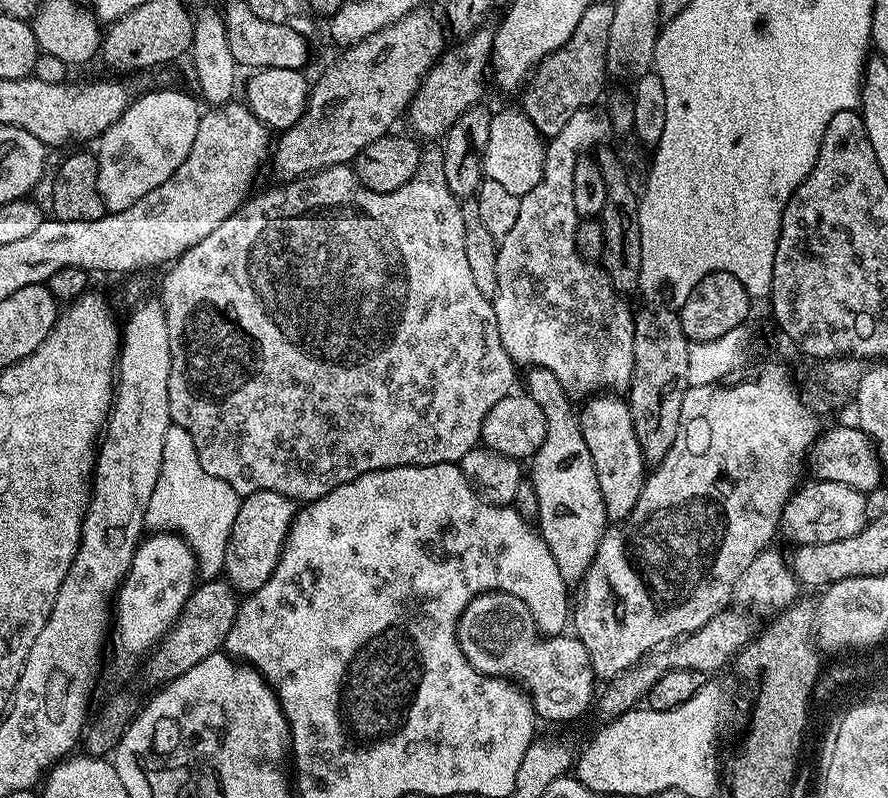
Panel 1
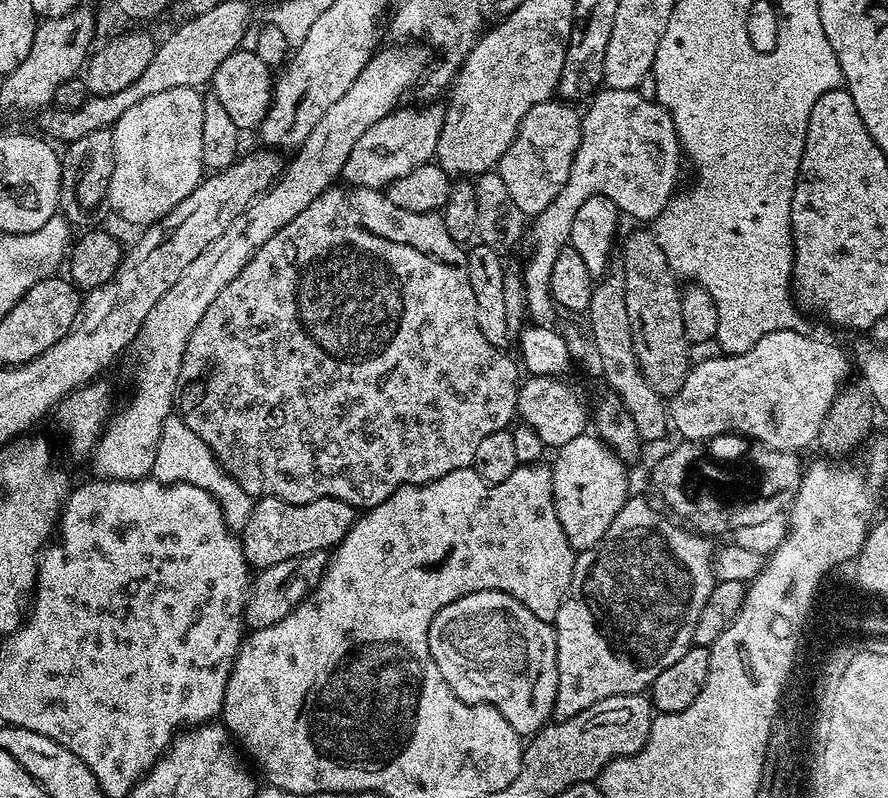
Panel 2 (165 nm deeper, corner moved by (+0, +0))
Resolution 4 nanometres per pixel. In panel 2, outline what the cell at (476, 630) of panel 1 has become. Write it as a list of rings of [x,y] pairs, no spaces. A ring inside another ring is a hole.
[[[482,590],[450,602],[434,614],[428,645],[456,697],[467,704],[494,706],[522,738],[535,736],[553,719],[558,694],[556,630],[518,598]]]

